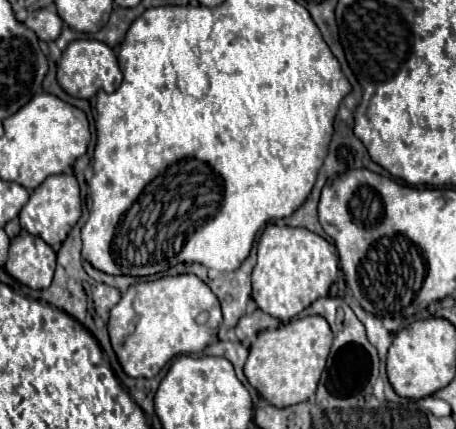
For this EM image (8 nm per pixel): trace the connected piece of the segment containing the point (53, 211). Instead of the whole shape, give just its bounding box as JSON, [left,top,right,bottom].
[19,173,81,249]

